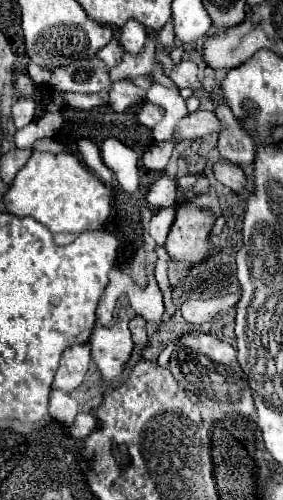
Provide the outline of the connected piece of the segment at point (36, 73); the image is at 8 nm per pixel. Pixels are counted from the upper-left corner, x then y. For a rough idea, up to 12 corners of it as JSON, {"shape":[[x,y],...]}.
{"shape":[[28,65],[28,75],[36,85],[44,85],[50,79],[50,71]]}

